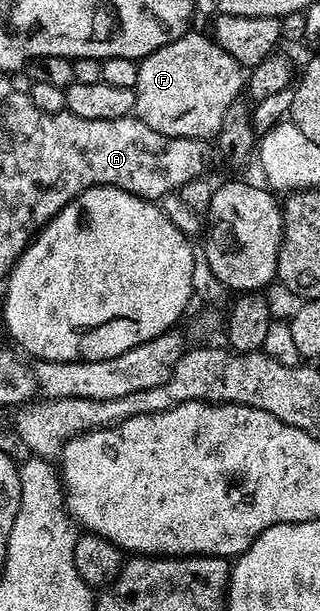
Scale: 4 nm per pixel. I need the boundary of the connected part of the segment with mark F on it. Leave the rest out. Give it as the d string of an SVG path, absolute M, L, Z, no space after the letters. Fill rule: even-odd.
M188 30L184 36L177 38L172 44L153 50L153 54L144 56L138 61L137 82L135 83L134 115L145 126L157 130L157 134L176 136L177 138L193 138L194 140L210 141L218 137L221 122L225 118L225 110L240 99L245 88L245 69L210 35L202 36L196 30Z

